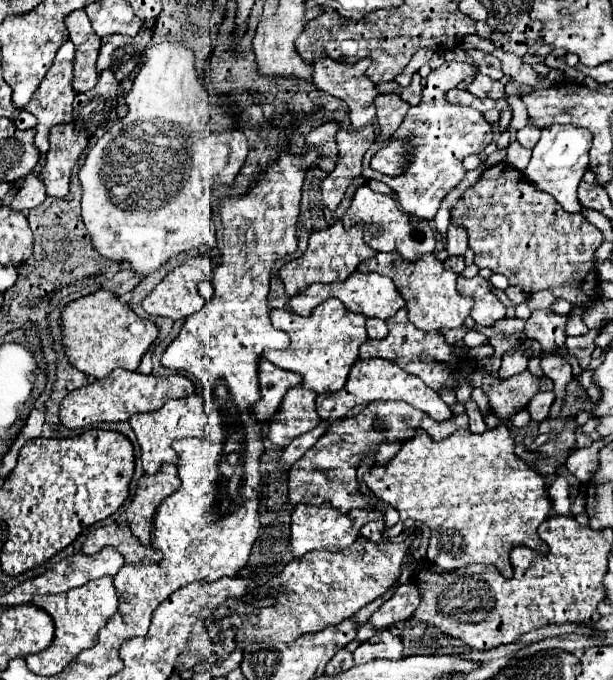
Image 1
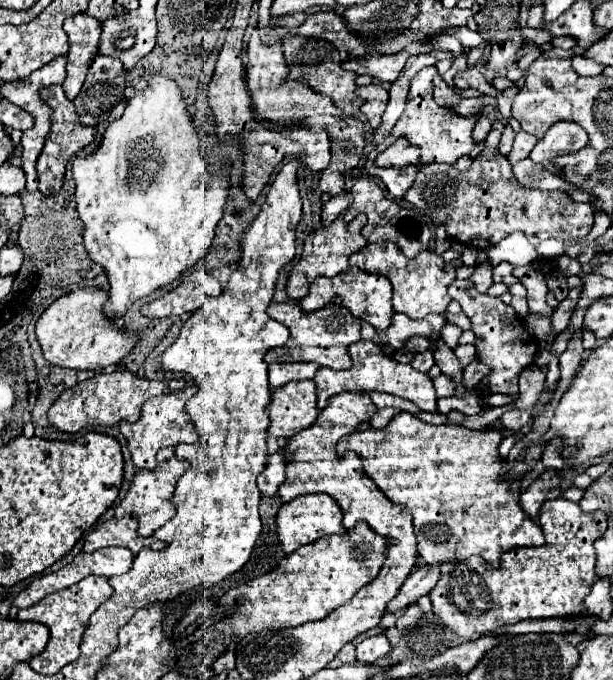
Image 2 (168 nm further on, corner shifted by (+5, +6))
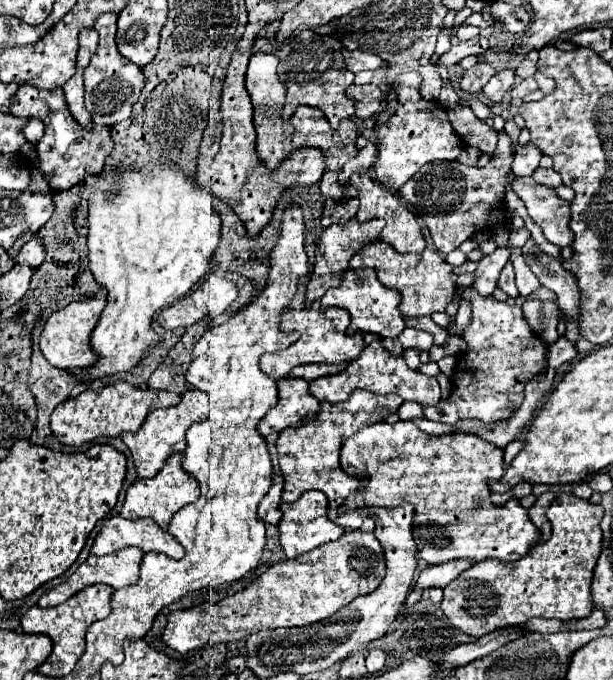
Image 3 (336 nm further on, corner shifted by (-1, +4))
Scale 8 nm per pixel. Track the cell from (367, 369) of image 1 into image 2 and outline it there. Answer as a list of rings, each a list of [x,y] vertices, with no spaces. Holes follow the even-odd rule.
[[[359,341],[355,345],[349,347],[349,355],[353,359],[353,367],[349,371],[333,371],[333,369],[319,369],[317,375],[313,377],[315,387],[317,387],[317,407],[323,409],[327,407],[327,399],[335,397],[341,391],[383,391],[383,393],[391,393],[397,397],[405,397],[409,401],[413,401],[419,409],[423,411],[437,411],[437,395],[435,395],[435,387],[433,381],[429,379],[427,373],[415,371],[411,365],[407,363],[397,363],[391,357],[385,357],[383,353],[375,351],[375,343],[373,341]],[[337,373],[337,375],[335,375]],[[337,383],[337,385],[335,385]],[[325,389],[325,391],[323,391]],[[331,389],[331,391],[329,391]],[[323,397],[323,401],[319,399]]]

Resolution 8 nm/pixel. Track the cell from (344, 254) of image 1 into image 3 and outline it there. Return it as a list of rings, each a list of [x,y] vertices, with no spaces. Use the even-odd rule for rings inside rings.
[[[349,219],[345,225],[331,225],[323,231],[323,235],[319,237],[319,245],[315,249],[315,265],[313,265],[313,275],[311,281],[307,285],[307,307],[311,307],[311,303],[315,299],[321,299],[325,295],[325,291],[329,287],[337,287],[341,283],[343,273],[349,269],[349,261],[351,257],[367,243],[375,241],[381,233],[381,229],[385,227],[383,219],[371,219],[365,223],[359,223],[357,219]]]

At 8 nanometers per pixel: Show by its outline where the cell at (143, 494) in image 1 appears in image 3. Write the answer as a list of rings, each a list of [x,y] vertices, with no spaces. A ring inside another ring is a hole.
[[[175,453],[167,457],[165,467],[159,471],[159,475],[151,479],[137,479],[129,489],[125,503],[121,507],[121,515],[127,519],[139,519],[139,517],[151,517],[161,529],[169,527],[171,517],[185,505],[193,503],[199,497],[199,487],[197,481],[181,467],[183,453]]]

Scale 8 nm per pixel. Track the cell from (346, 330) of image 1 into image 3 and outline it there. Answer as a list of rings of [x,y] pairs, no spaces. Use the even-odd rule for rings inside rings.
[[[315,301],[311,307],[312,309],[287,309],[281,317],[281,330],[283,332],[299,332],[301,337],[295,345],[287,347],[285,351],[277,351],[277,353],[267,353],[261,359],[261,371],[271,377],[271,379],[283,379],[291,373],[293,367],[299,365],[307,365],[307,363],[333,363],[333,365],[341,365],[341,363],[349,363],[353,361],[363,349],[365,349],[365,341],[363,335],[347,335],[347,326],[350,324],[350,315],[347,311],[341,310],[341,318],[337,322],[331,321],[331,313],[329,309],[320,310],[320,301]]]

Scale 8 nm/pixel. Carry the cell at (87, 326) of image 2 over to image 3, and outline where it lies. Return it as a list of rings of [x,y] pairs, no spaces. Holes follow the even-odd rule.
[[[95,297],[95,299],[83,299],[77,303],[71,303],[69,307],[53,313],[41,333],[41,351],[45,359],[65,371],[79,371],[85,367],[91,367],[97,361],[97,355],[89,347],[89,335],[95,329],[101,311],[105,309],[105,299]]]

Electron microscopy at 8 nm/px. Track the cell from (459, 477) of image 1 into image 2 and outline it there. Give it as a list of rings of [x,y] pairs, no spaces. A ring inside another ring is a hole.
[[[397,413],[389,425],[385,429],[367,429],[367,431],[355,431],[353,435],[345,437],[339,441],[337,445],[337,453],[343,455],[345,451],[355,451],[361,461],[363,461],[363,469],[365,473],[371,477],[371,481],[385,493],[385,497],[389,497],[393,503],[403,503],[405,511],[409,515],[413,515],[413,525],[415,525],[415,535],[417,535],[417,543],[419,543],[419,555],[423,557],[425,563],[429,565],[437,565],[437,563],[447,563],[447,561],[463,561],[463,559],[469,559],[471,555],[477,555],[477,557],[483,557],[485,561],[489,561],[493,567],[499,567],[501,565],[501,555],[513,547],[537,547],[537,545],[543,545],[545,543],[545,537],[541,533],[541,527],[523,511],[521,503],[519,503],[519,493],[521,493],[521,477],[519,473],[515,471],[509,471],[505,473],[505,477],[501,477],[501,469],[505,467],[505,461],[499,457],[499,443],[503,441],[503,431],[499,429],[479,429],[479,431],[473,431],[473,429],[467,429],[467,427],[451,427],[451,425],[429,425],[429,423],[423,423],[417,415],[411,415],[411,413]]]

